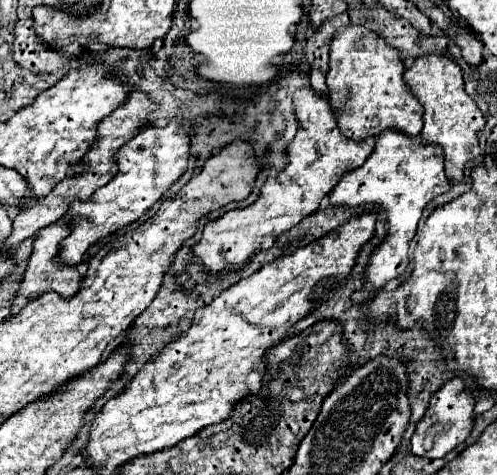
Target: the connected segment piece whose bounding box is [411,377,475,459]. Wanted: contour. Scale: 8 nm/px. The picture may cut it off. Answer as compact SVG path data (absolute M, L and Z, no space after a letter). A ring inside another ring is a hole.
M455 377L451 381L447 381L433 397L431 397L431 403L429 403L429 409L427 413L423 415L423 419L417 423L417 431L413 433L411 437L411 453L413 455L419 455L419 457L429 457L429 459L435 459L435 457L445 457L451 449L455 449L459 443L463 443L467 439L467 435L471 433L473 429L473 397L467 393L465 389L465 383L463 379ZM431 425L437 425L439 427L439 433L433 437L433 447L427 451L423 447L425 443L425 433Z

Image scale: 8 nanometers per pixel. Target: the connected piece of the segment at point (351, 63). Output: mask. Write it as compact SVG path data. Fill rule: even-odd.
M343 27L335 33L331 41L331 59L329 59L329 73L327 73L327 87L329 87L329 103L337 117L337 127L341 133L353 141L365 141L369 137L377 137L387 129L401 131L407 137L417 137L423 127L423 109L421 103L409 93L407 85L403 83L403 63L399 61L399 53L385 45L381 37L365 27Z

